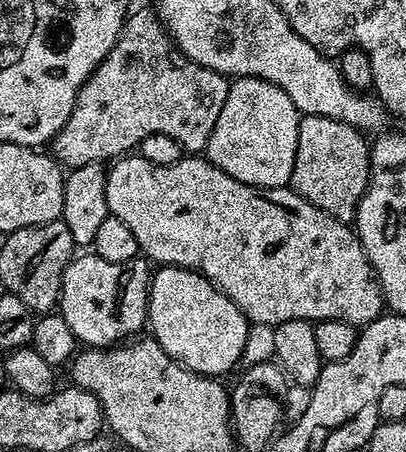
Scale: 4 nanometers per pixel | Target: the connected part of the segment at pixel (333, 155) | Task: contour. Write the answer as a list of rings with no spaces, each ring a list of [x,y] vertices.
[[[302,116],[296,138],[295,165],[289,183],[294,191],[341,224],[353,225],[358,203],[370,181],[370,144],[358,129],[327,116]]]

